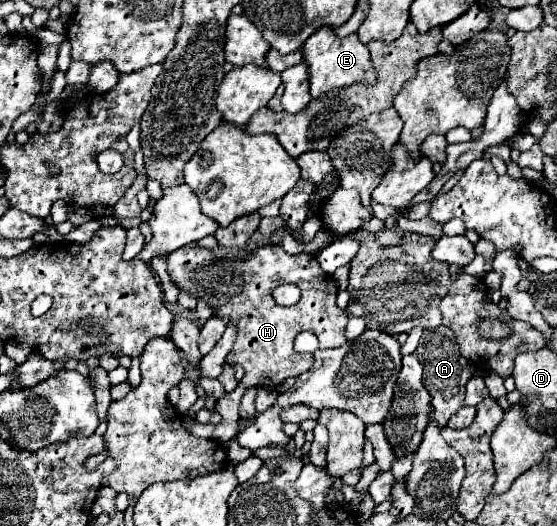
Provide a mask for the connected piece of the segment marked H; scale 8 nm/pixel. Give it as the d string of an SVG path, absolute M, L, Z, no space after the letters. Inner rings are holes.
M186 245L168 255L168 273L172 283L190 291L198 299L206 299L214 307L214 315L220 319L226 321L226 313L230 313L228 317L238 327L236 343L226 361L246 365L246 373L238 387L214 405L214 411L222 415L222 421L216 425L212 437L220 443L230 441L230 437L238 433L238 403L250 387L278 387L288 377L298 377L312 367L312 355L294 351L294 337L300 331L312 331L320 341L320 349L346 343L344 329L348 313L336 305L338 287L332 275L324 273L318 261L306 253L290 255L280 245L264 245L248 261L228 261L214 259L210 249ZM282 283L296 283L300 287L302 297L296 305L276 305L272 291Z

